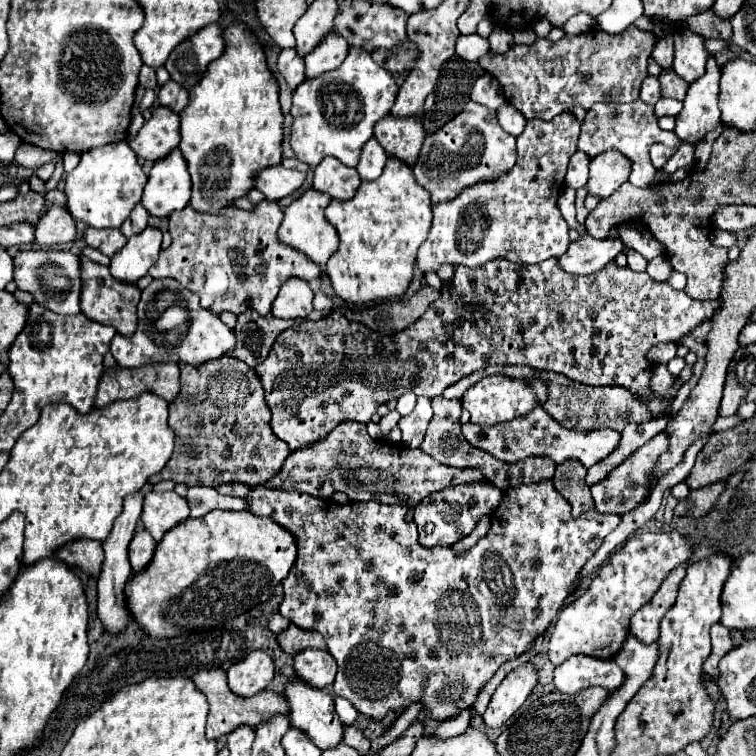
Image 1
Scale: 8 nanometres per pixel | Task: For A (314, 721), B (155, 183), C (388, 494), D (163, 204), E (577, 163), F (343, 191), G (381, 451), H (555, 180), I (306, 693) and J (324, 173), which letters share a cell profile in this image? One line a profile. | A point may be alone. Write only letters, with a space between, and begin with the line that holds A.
A I
B D
C G
E
F J
H

